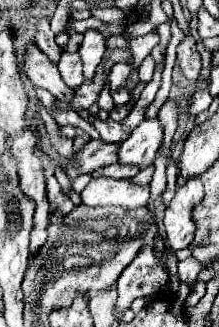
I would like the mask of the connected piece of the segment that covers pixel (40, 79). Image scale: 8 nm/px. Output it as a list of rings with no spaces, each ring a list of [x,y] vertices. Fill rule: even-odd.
[[[36,45],[28,47],[28,57],[26,57],[24,71],[36,87],[42,87],[42,89],[50,91],[58,101],[62,101],[62,103],[72,101],[74,91],[64,85],[64,81],[58,73],[58,67],[52,65],[48,61],[48,57],[42,55],[42,51]]]

